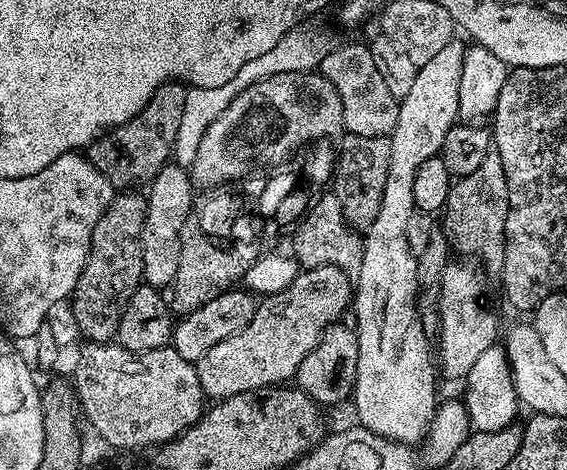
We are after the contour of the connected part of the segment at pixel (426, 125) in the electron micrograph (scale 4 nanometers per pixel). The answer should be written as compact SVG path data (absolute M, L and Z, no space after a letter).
M453 41L445 45L445 49L436 53L430 61L418 64L419 72L409 93L405 93L405 97L399 100L397 125L389 136L389 173L385 177L385 193L381 193L381 209L365 231L361 269L353 279L353 328L359 342L353 404L355 403L355 411L359 414L358 422L374 435L400 445L411 445L414 439L419 441L426 436L437 406L437 363L433 358L432 340L419 320L419 309L415 302L417 257L409 249L409 241L405 241L405 229L409 225L409 217L413 217L417 209L413 201L413 180L417 177L417 169L421 169L425 161L436 158L442 152L449 129L456 126L460 118L459 90L464 50L464 44Z

